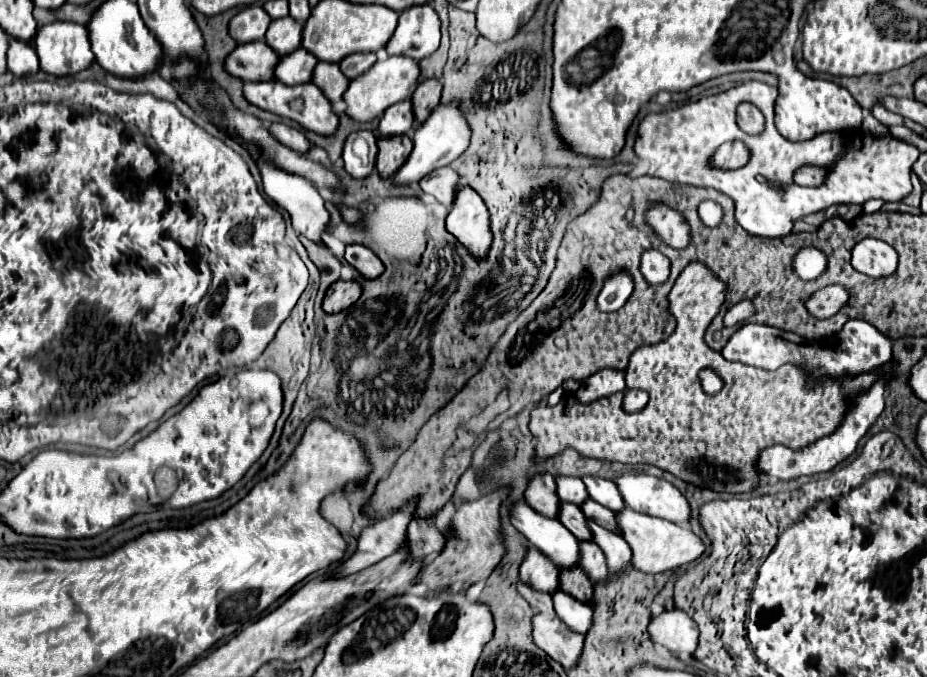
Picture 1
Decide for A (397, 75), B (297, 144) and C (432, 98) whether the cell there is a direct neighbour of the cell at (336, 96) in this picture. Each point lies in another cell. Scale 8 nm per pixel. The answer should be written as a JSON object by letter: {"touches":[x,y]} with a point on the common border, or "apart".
{"A":{"touches":[344,94]},"B":"apart","C":"apart"}

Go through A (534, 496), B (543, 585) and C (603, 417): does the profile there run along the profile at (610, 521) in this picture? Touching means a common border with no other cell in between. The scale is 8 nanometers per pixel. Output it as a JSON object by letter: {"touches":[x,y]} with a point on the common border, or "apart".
{"A":"apart","B":"apart","C":"apart"}

